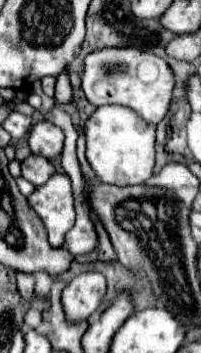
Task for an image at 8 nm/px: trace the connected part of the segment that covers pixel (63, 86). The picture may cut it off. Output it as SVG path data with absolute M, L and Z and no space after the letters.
M68 69L62 71L62 79L56 81L56 101L58 103L70 103L72 99L72 87L70 87L70 79L68 79Z

